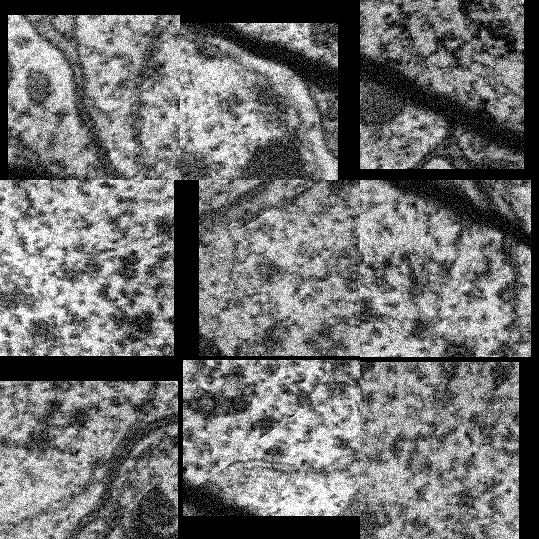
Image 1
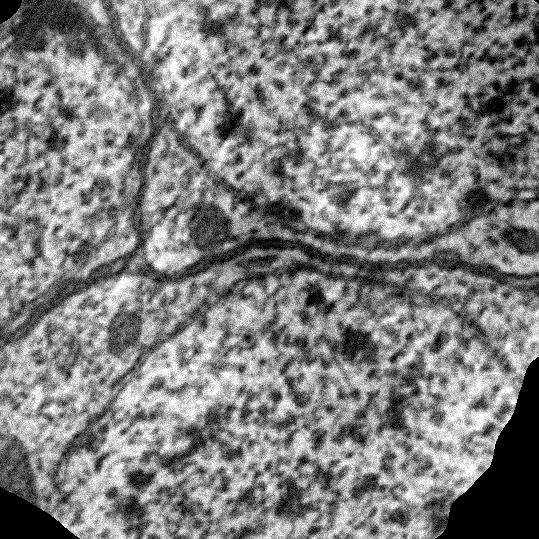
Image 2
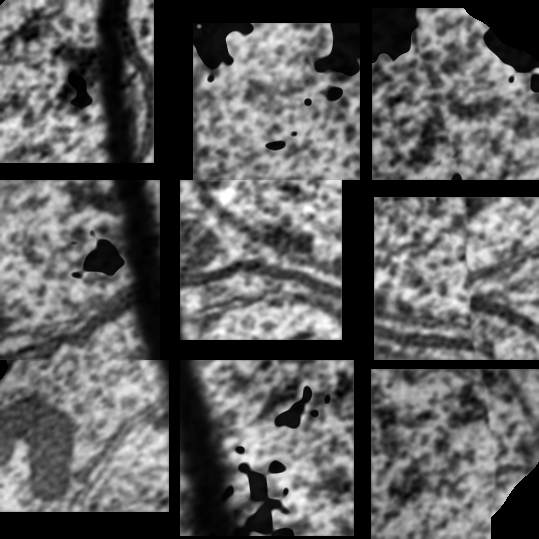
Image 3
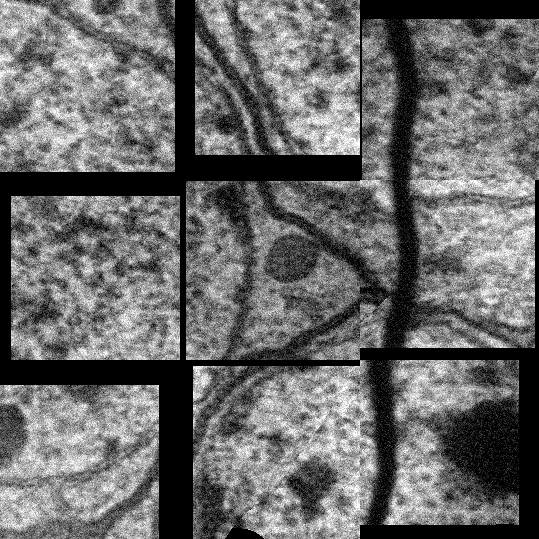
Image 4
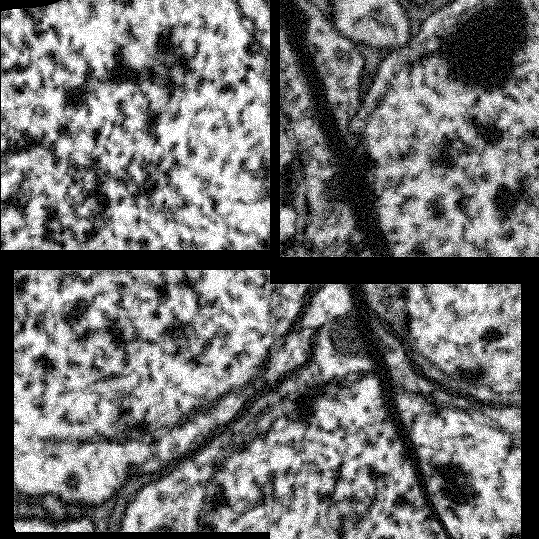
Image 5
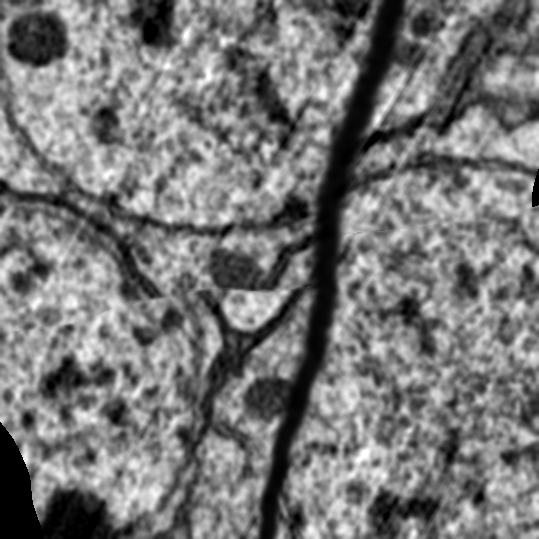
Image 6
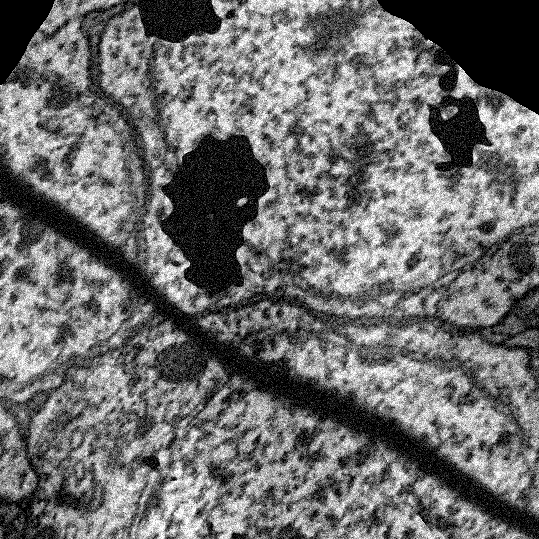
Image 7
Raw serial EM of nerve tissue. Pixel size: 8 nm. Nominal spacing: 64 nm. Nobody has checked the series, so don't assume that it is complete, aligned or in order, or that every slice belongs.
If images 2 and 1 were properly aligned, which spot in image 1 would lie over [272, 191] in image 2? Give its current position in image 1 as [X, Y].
[494, 278]

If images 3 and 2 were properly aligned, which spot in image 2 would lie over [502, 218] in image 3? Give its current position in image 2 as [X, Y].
[453, 175]

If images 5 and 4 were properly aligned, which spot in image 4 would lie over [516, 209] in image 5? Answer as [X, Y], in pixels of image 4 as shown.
[370, 437]

